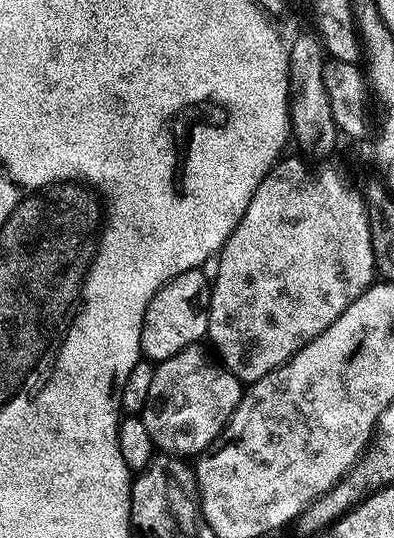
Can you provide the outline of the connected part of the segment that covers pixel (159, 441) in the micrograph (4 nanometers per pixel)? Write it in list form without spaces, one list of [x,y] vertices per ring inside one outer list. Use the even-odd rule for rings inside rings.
[[[200,344],[187,346],[186,348],[182,348],[182,352],[178,352],[164,362],[159,363],[154,372],[154,380],[150,383],[150,396],[146,396],[146,404],[142,411],[142,417],[146,424],[146,432],[150,432],[150,436],[152,437],[153,447],[168,456],[189,456],[188,454],[192,454],[191,456],[199,456],[203,454],[204,451],[209,449],[209,447],[215,443],[216,439],[220,437],[220,433],[224,430],[224,425],[228,423],[230,416],[236,411],[240,403],[240,395],[242,393],[242,383],[240,379],[231,374],[226,367],[220,365],[219,361],[217,361],[207,349],[204,351],[202,347],[203,345]]]

